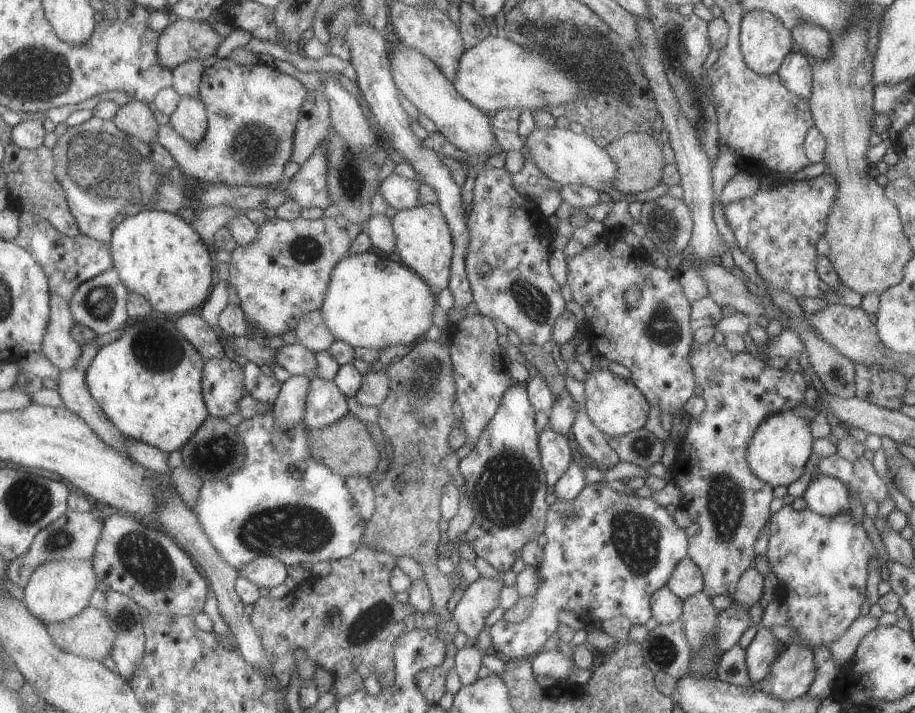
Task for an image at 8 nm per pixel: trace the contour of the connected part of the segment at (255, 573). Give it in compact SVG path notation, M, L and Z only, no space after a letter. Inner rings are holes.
M263 555L261 558L255 558L253 562L249 562L240 575L249 578L259 587L265 587L272 591L273 588L282 588L289 582L289 568L287 564L281 562L277 558Z

